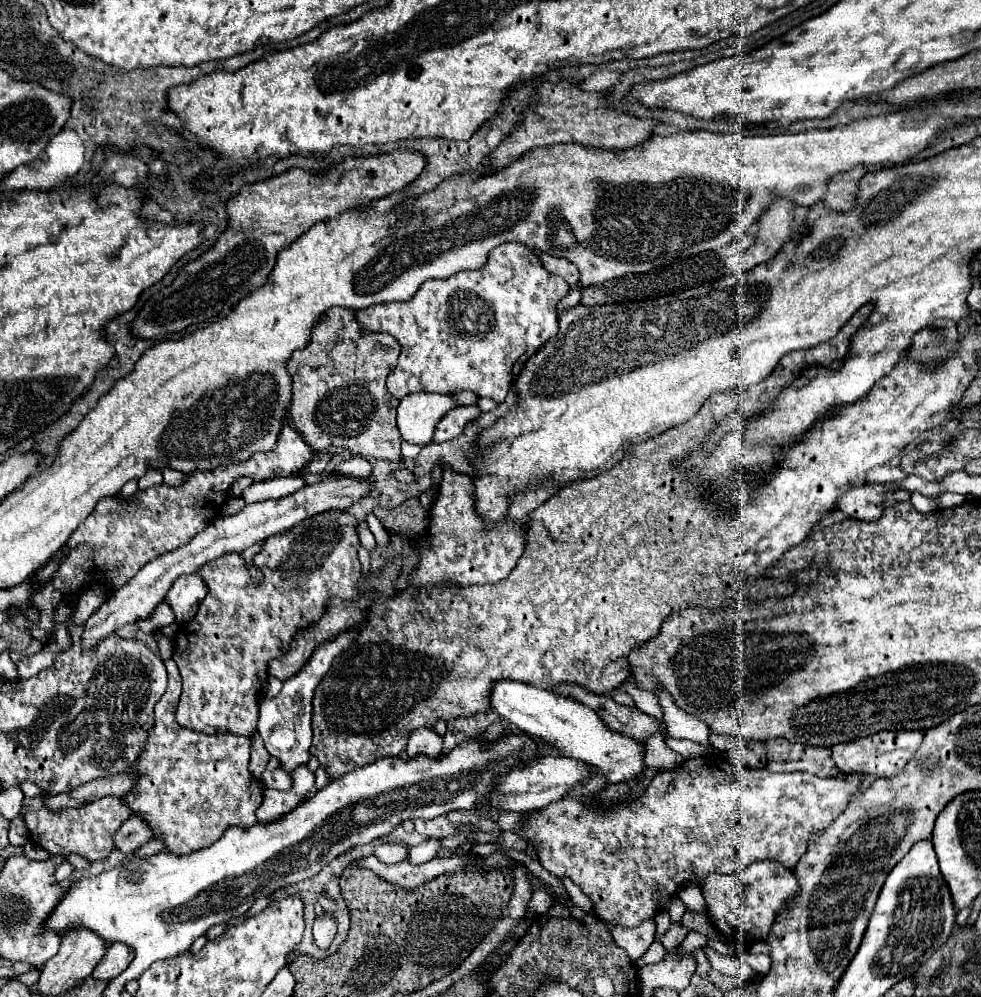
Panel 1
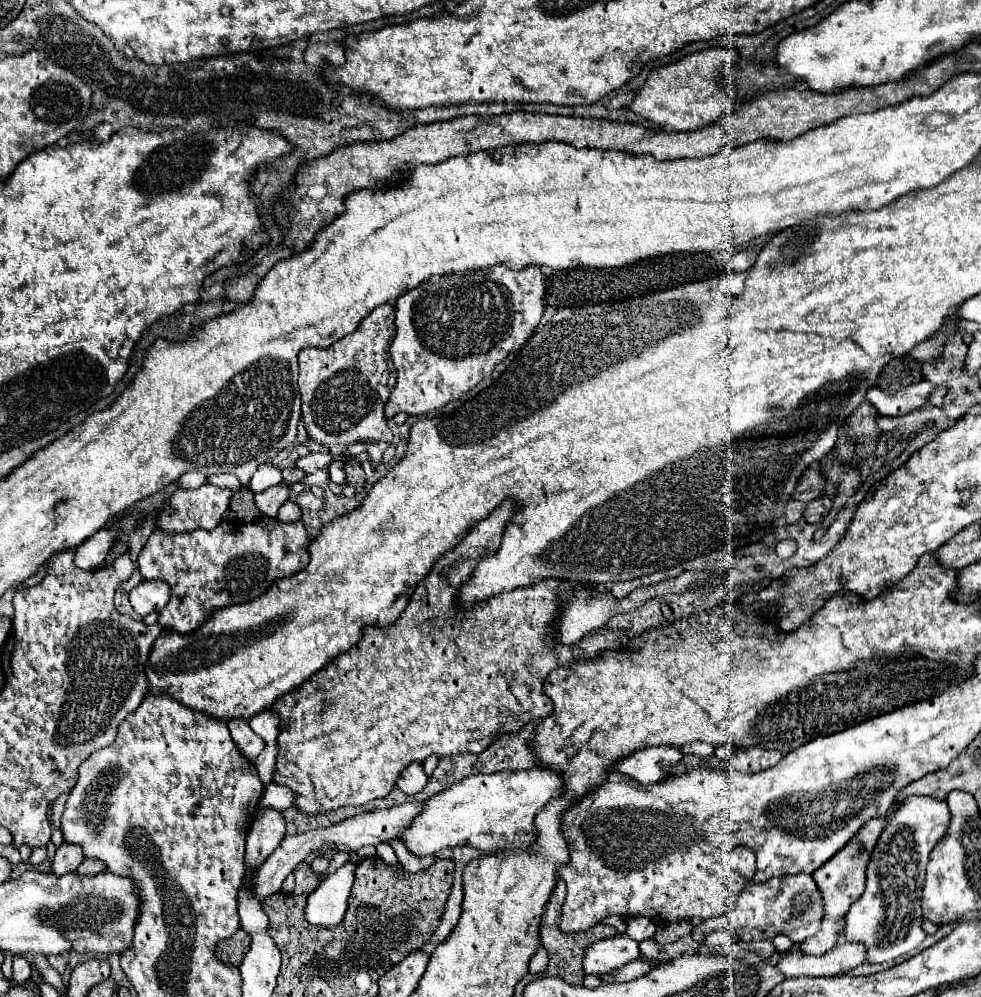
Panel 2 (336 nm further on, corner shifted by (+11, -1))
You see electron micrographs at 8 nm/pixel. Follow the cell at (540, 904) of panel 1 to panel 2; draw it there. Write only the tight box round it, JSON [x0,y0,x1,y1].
[529,946,547,974]

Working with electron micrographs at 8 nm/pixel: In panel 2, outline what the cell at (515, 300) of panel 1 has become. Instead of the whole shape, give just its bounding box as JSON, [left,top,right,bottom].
[385,266,545,420]

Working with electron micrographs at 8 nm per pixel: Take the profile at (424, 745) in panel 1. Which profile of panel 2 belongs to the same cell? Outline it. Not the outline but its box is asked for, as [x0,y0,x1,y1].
[397,762,427,794]

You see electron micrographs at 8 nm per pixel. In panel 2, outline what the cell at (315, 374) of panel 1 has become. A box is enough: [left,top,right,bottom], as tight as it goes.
[299,304,395,448]

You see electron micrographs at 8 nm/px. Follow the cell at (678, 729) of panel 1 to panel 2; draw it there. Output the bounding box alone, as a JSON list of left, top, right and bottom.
[685,742,714,757]

